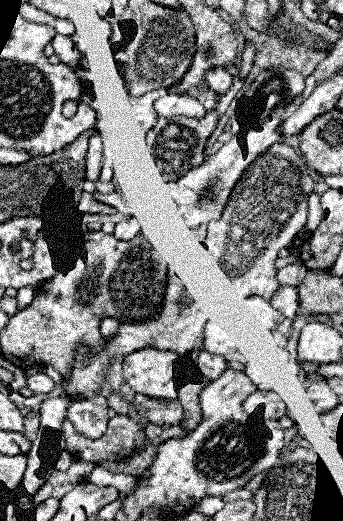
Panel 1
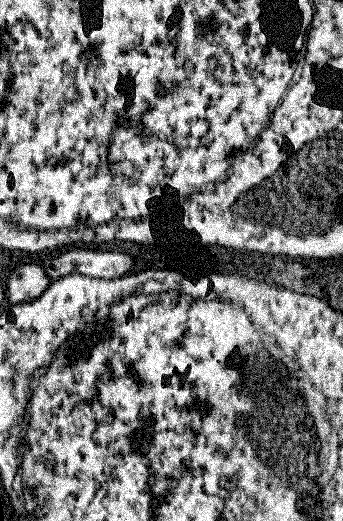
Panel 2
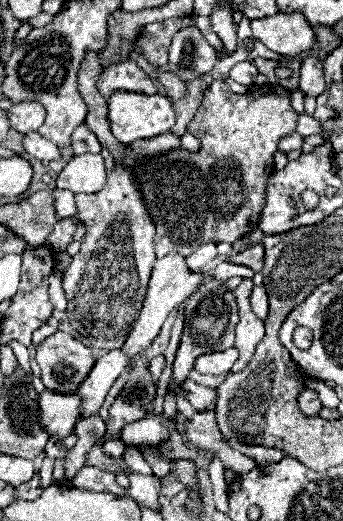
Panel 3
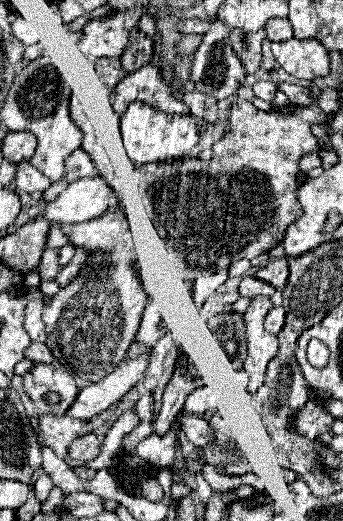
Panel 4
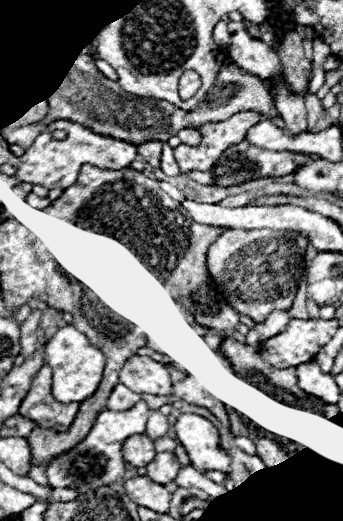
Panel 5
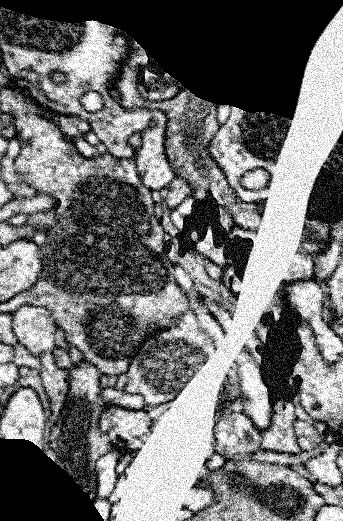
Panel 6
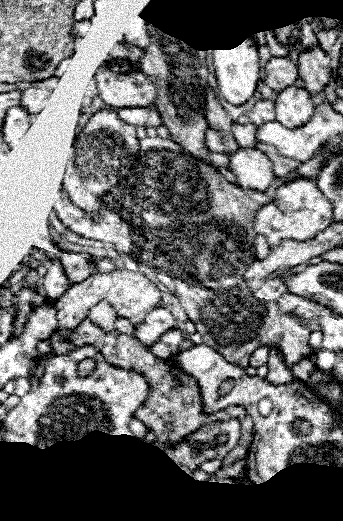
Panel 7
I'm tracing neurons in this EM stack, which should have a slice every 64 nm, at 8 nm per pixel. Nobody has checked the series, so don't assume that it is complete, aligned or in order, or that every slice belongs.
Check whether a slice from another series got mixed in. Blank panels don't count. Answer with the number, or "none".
2

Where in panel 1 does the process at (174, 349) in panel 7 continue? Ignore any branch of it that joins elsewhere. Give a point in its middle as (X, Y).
(87, 204)

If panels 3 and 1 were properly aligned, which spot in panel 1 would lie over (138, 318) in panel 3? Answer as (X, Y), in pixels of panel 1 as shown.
(242, 169)

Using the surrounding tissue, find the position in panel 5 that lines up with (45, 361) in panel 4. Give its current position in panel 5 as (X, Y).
(308, 292)

